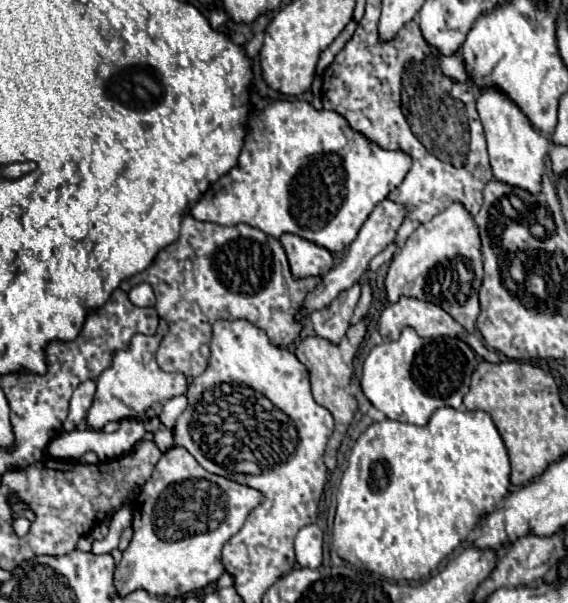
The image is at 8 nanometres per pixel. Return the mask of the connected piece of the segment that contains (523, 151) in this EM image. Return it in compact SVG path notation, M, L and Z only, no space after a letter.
M486 88L480 92L476 108L484 126L494 178L500 182L508 182L508 186L516 186L520 190L528 190L530 194L538 194L542 190L542 176L546 172L548 152L552 146L550 140L536 132L530 126L528 118L520 112L520 108L494 88Z

